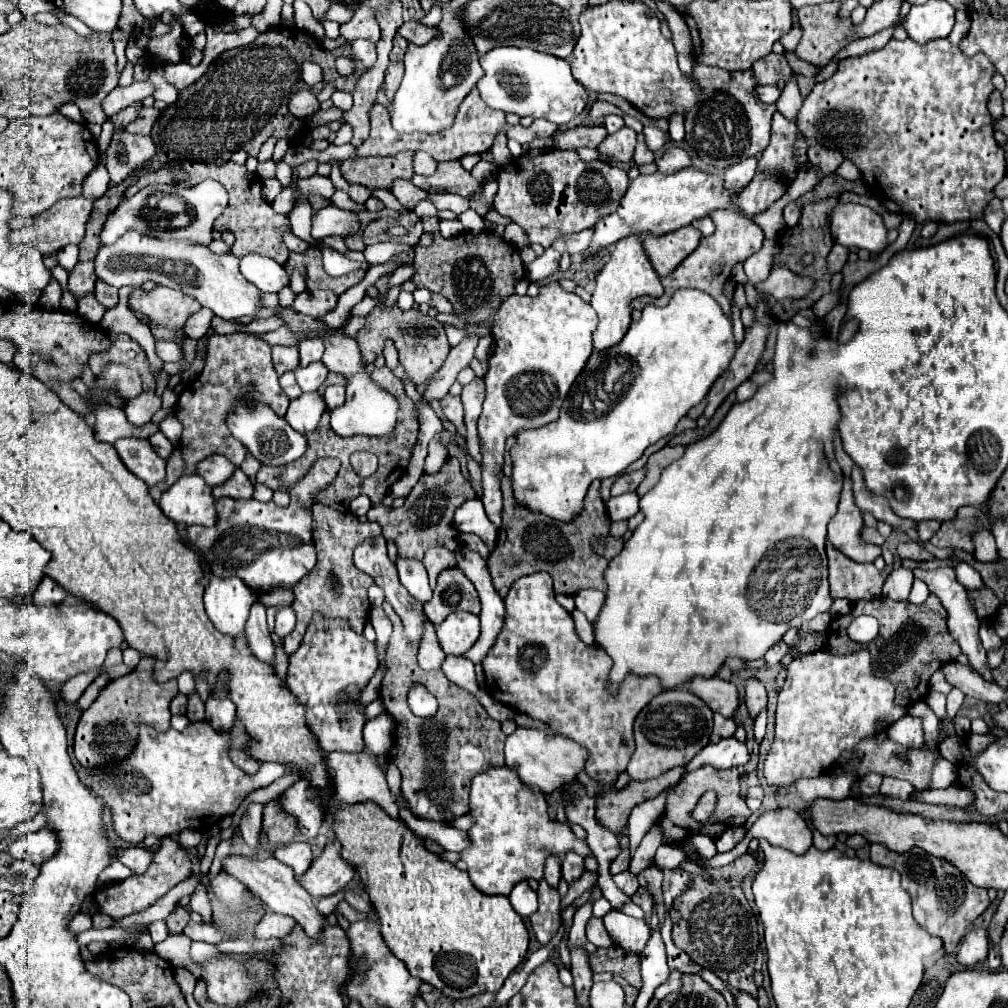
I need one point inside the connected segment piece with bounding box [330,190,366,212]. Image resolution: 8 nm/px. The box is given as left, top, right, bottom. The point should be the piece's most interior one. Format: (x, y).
(341, 199)

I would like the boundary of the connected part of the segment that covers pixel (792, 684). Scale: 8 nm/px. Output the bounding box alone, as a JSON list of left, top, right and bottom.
[764,650,906,786]

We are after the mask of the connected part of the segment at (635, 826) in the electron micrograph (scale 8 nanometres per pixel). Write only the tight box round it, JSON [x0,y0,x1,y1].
[628,790,668,859]

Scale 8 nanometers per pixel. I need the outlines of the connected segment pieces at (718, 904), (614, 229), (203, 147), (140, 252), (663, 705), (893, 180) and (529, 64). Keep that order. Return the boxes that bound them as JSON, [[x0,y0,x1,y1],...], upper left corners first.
[[672,856,758,1000],[584,168,738,258],[142,26,364,170],[94,230,260,320],[628,690,712,780],[798,38,1006,222],[476,46,588,126]]

